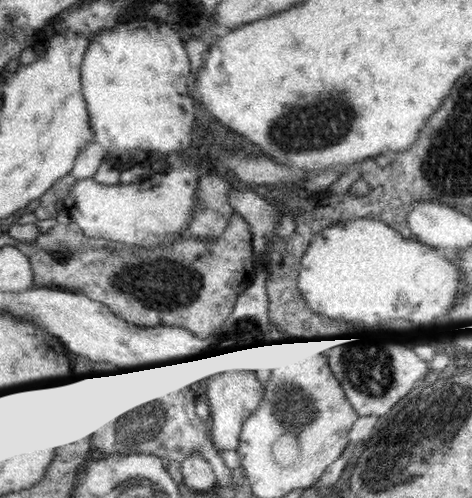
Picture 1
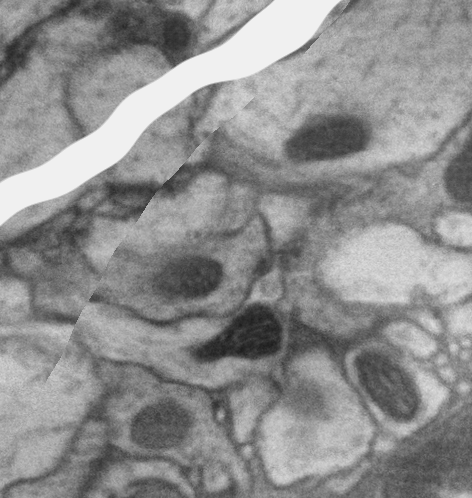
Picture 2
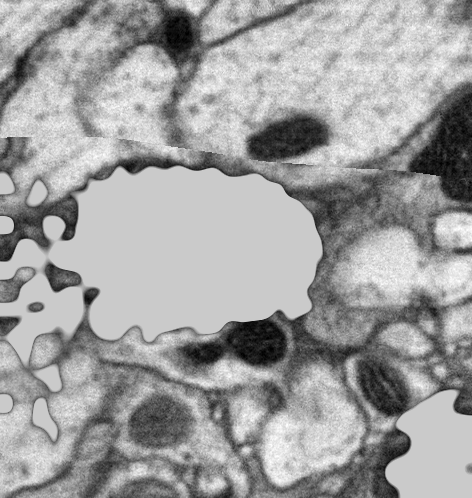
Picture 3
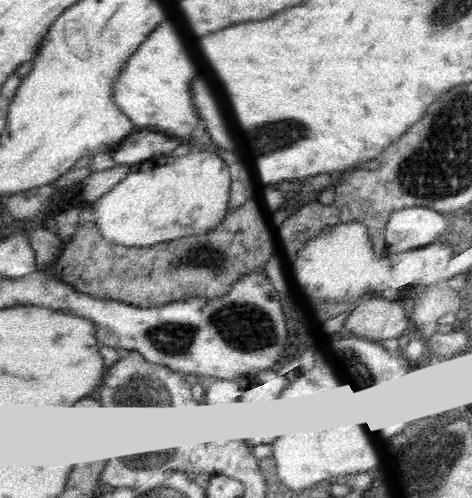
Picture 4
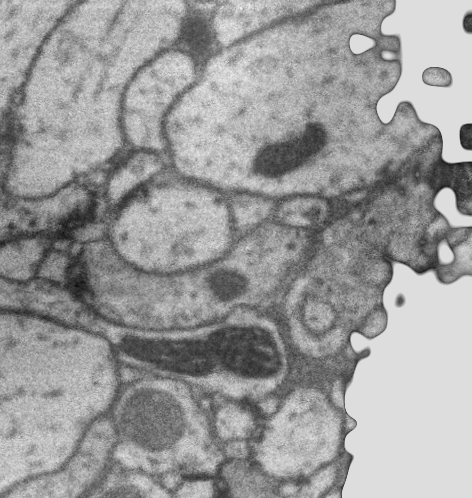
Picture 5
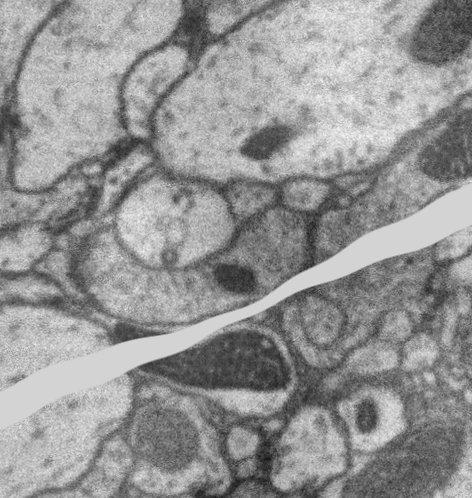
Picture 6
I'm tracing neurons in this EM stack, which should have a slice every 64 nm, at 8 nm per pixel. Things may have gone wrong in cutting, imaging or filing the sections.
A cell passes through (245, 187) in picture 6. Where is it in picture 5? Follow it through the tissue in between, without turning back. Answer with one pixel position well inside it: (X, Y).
(249, 211)

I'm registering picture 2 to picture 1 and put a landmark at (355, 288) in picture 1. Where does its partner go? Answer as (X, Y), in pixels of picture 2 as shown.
(372, 280)

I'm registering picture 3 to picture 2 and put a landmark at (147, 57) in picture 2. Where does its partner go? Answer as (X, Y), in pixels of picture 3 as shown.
(150, 57)

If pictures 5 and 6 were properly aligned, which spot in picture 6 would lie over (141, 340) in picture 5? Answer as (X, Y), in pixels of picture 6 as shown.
(136, 331)

